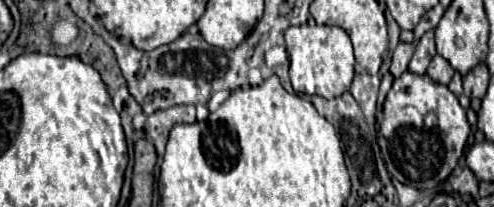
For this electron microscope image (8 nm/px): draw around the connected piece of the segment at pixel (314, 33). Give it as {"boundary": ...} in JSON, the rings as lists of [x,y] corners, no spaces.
{"boundary":[[[305,23],[295,25],[285,31],[285,45],[289,55],[289,75],[291,85],[303,95],[321,95],[325,99],[339,97],[345,93],[353,81],[353,46],[349,35],[341,27]]]}

